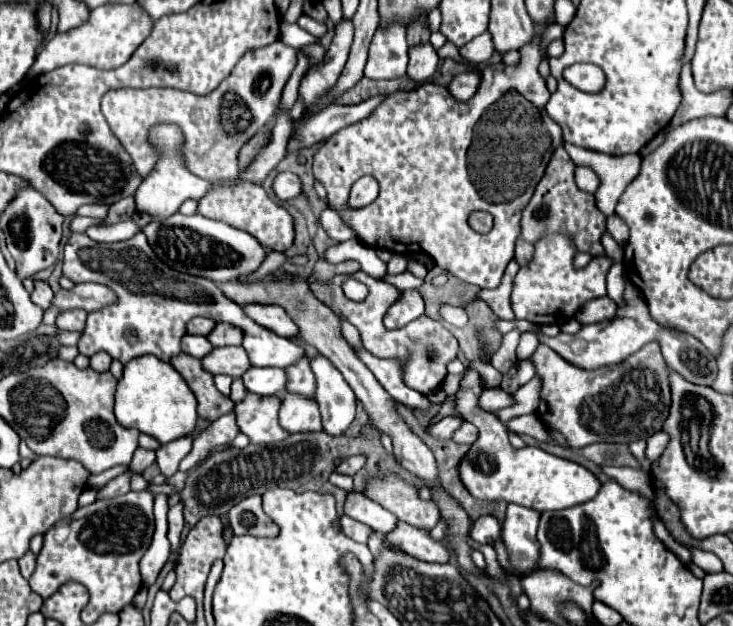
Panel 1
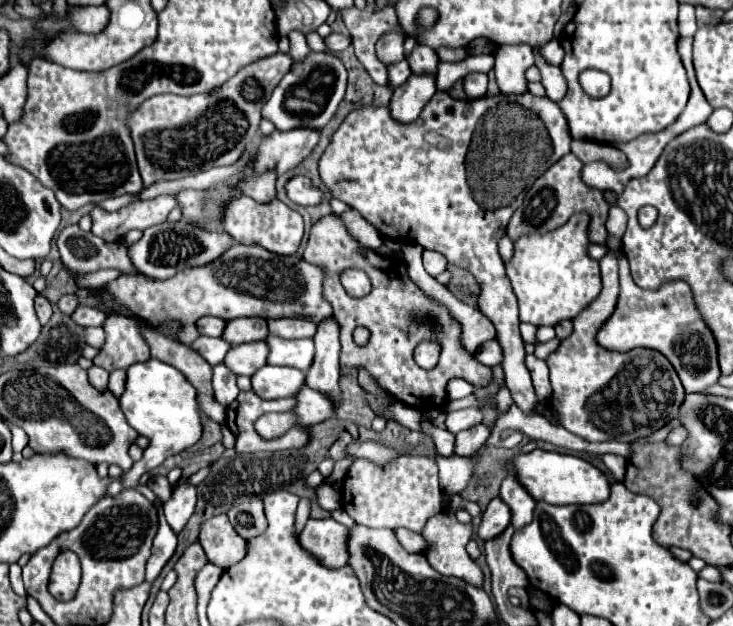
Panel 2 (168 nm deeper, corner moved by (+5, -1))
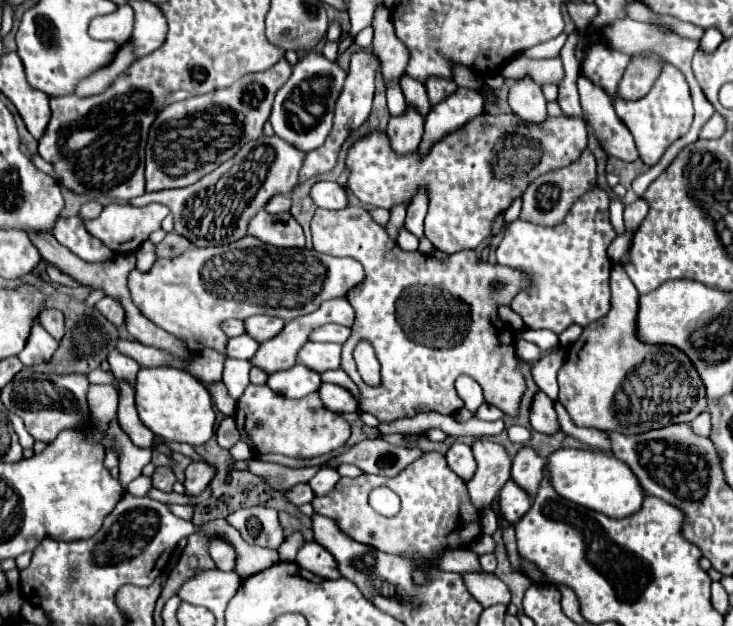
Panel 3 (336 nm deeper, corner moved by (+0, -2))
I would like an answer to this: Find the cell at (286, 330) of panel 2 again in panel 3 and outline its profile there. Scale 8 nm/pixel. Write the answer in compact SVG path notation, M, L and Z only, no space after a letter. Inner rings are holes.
M324 325L316 331L312 331L310 339L312 341L330 341L330 343L346 343L346 339L350 337L350 327L344 327L344 325Z

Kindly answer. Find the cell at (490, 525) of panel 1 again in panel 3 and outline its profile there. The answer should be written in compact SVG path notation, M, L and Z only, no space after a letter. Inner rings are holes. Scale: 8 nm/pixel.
M508 481L500 491L500 511L508 523L516 523L532 505L530 493L520 489L514 481Z

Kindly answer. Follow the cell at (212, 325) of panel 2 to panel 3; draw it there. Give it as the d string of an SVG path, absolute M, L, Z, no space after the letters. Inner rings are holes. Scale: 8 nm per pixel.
M238 319L226 321L226 323L222 325L222 329L224 329L224 333L226 333L228 337L238 337L238 335L244 335L244 333L246 333L244 321L238 321Z

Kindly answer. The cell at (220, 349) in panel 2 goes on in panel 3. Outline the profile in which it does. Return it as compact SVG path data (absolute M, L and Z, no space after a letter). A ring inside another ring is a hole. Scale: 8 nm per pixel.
M240 335L240 337L234 337L234 339L228 341L228 357L252 359L254 353L258 351L258 347L260 347L258 341L254 341L248 335Z

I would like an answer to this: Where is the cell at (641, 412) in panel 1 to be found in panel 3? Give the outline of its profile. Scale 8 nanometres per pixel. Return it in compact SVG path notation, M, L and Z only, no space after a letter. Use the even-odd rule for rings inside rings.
M614 265L610 273L610 290L611 308L608 311L606 317L602 317L600 321L594 321L590 323L582 337L572 343L568 347L568 353L566 353L566 361L558 373L558 383L560 383L560 393L558 393L558 401L564 405L564 409L568 411L570 419L578 425L578 427L596 427L600 431L618 431L618 433L624 433L624 435L634 435L634 433L646 433L650 429L662 429L666 425L674 425L674 423L690 423L694 417L698 417L706 407L708 407L708 397L706 397L706 387L702 385L702 379L698 377L698 371L694 369L692 361L686 359L686 353L682 353L680 349L672 347L672 345L648 345L648 343L642 343L638 337L636 337L636 315L638 315L638 289L634 287L634 283L630 281L630 277L626 275L624 267L622 265Z

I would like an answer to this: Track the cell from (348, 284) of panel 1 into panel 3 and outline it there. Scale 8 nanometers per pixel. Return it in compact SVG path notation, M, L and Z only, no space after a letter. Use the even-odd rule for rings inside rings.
M246 235L240 241L222 247L208 249L190 249L190 253L182 253L182 257L174 257L170 261L156 259L150 271L142 273L134 269L129 273L127 285L134 305L142 311L146 319L150 319L160 329L168 331L176 339L184 341L190 355L200 355L206 347L226 355L226 333L222 331L222 323L226 319L246 319L252 315L272 315L284 321L292 321L298 315L308 315L322 301L332 297L344 297L352 287L356 287L364 279L364 269L352 257L330 257L318 253L314 249L280 249L268 243L258 241L252 235ZM212 259L212 285L206 281L206 269Z

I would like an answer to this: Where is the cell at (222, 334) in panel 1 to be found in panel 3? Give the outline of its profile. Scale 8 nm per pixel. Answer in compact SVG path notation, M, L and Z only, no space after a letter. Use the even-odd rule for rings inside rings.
M262 315L248 317L244 321L244 325L246 325L246 333L250 337L254 337L256 341L260 341L260 343L276 337L284 329L284 321L282 319L278 319L278 317L262 317Z

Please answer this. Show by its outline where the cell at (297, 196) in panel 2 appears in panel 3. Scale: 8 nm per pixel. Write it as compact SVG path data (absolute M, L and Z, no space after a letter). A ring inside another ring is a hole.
M318 181L312 187L312 199L322 209L344 209L348 205L346 187L332 181Z

